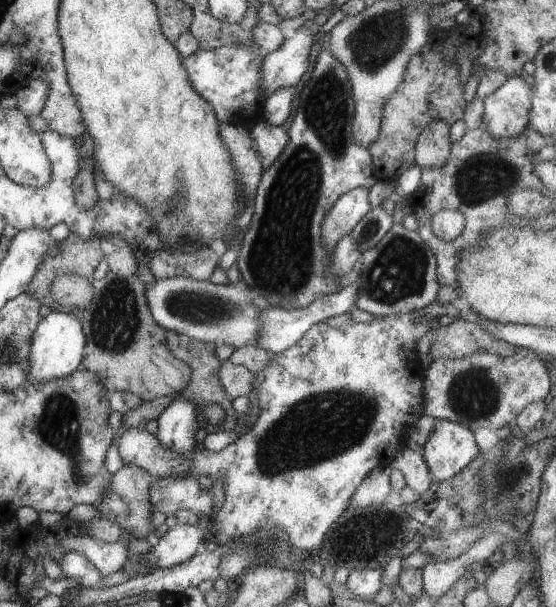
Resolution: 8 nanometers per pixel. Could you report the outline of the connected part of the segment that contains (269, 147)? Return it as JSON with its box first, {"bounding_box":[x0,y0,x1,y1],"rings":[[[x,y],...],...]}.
{"bounding_box":[250,120,289,167],"rings":[[[264,120],[250,129],[250,137],[253,147],[257,149],[257,155],[261,155],[261,161],[268,167],[281,155],[289,142],[289,133],[282,126],[273,127]]]}

